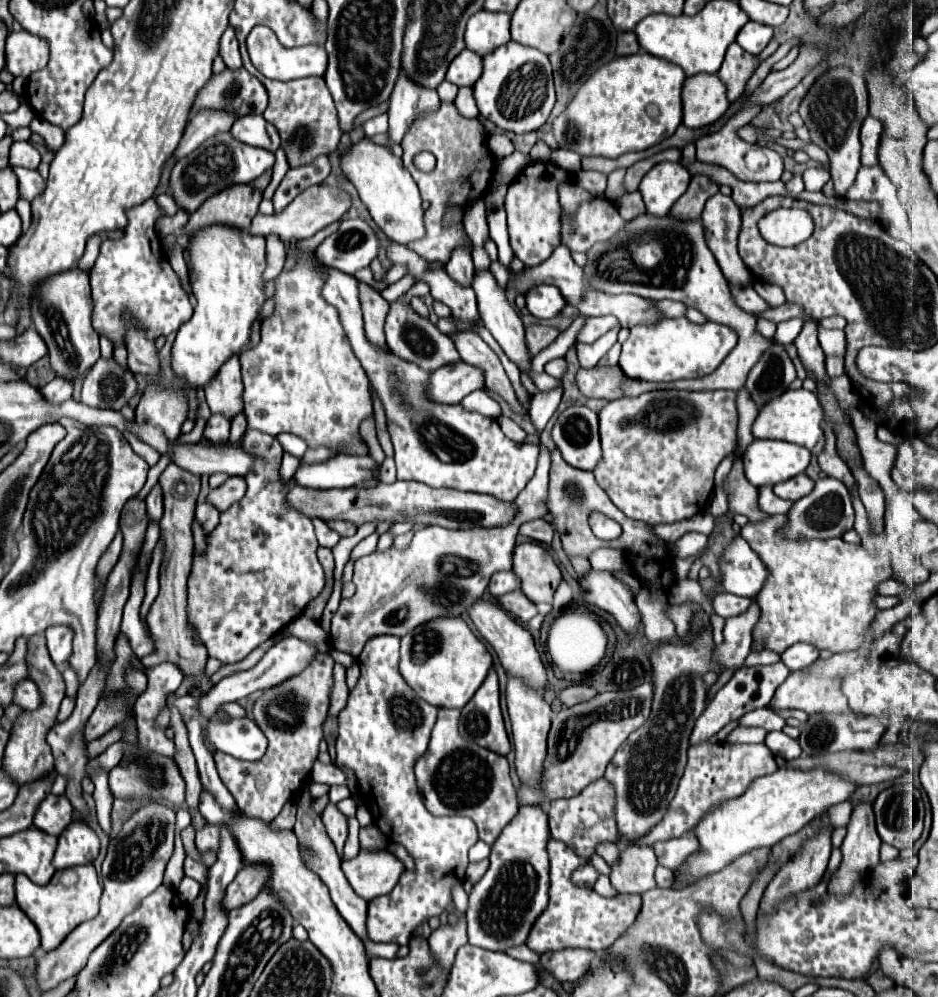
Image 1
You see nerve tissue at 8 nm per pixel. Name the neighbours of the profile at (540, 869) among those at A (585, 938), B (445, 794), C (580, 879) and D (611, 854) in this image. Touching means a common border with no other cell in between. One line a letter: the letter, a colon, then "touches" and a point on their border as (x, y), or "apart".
A: touches (548, 890)
B: touches (505, 825)
C: apart
D: apart

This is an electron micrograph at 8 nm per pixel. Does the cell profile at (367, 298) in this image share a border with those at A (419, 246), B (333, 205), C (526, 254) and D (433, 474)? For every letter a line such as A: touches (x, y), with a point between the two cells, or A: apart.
A: apart
B: apart
C: apart
D: touches (363, 321)

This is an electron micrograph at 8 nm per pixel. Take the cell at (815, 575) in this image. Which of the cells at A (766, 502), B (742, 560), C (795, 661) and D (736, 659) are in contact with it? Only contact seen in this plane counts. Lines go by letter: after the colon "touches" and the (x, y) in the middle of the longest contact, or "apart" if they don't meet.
A: touches (777, 513)
B: touches (759, 558)
C: touches (802, 642)
D: touches (756, 620)

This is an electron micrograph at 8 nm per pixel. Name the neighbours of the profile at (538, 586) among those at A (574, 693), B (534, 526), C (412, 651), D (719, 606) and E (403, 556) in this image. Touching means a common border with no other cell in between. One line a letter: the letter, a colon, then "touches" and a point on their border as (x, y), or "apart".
A: apart
B: touches (538, 542)
C: apart
D: apart
E: touches (511, 557)

